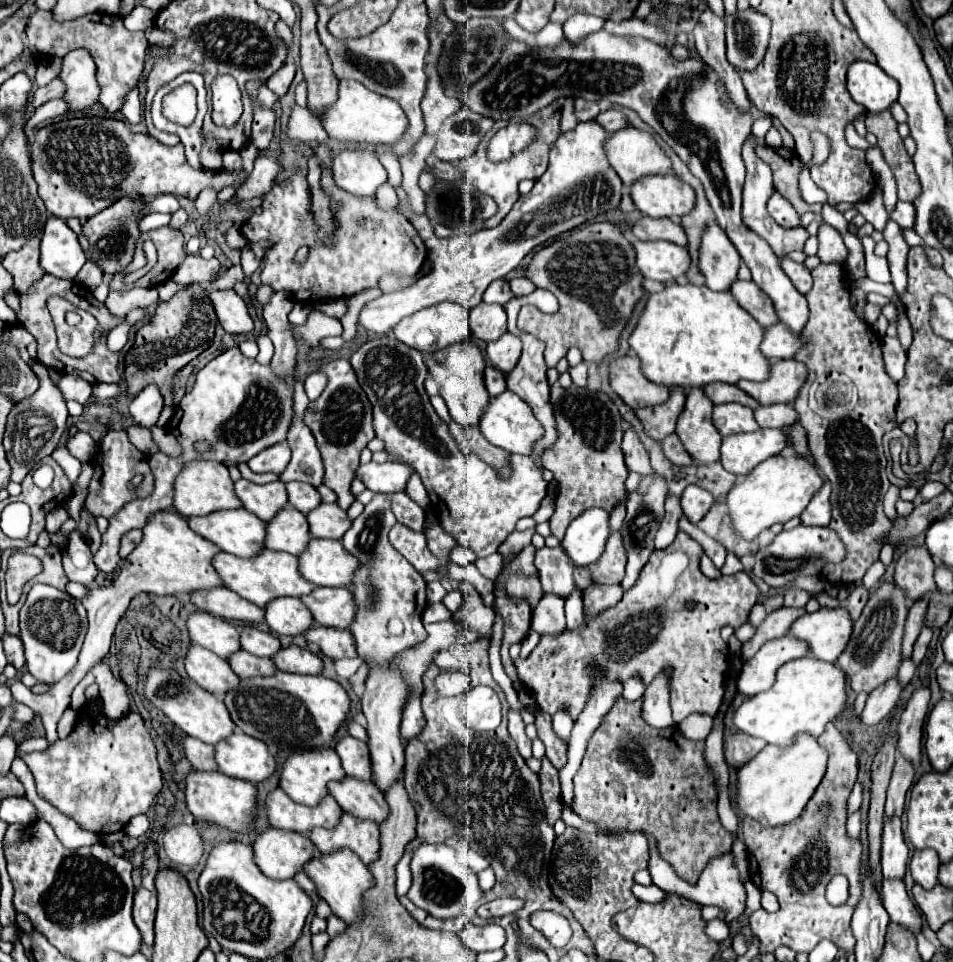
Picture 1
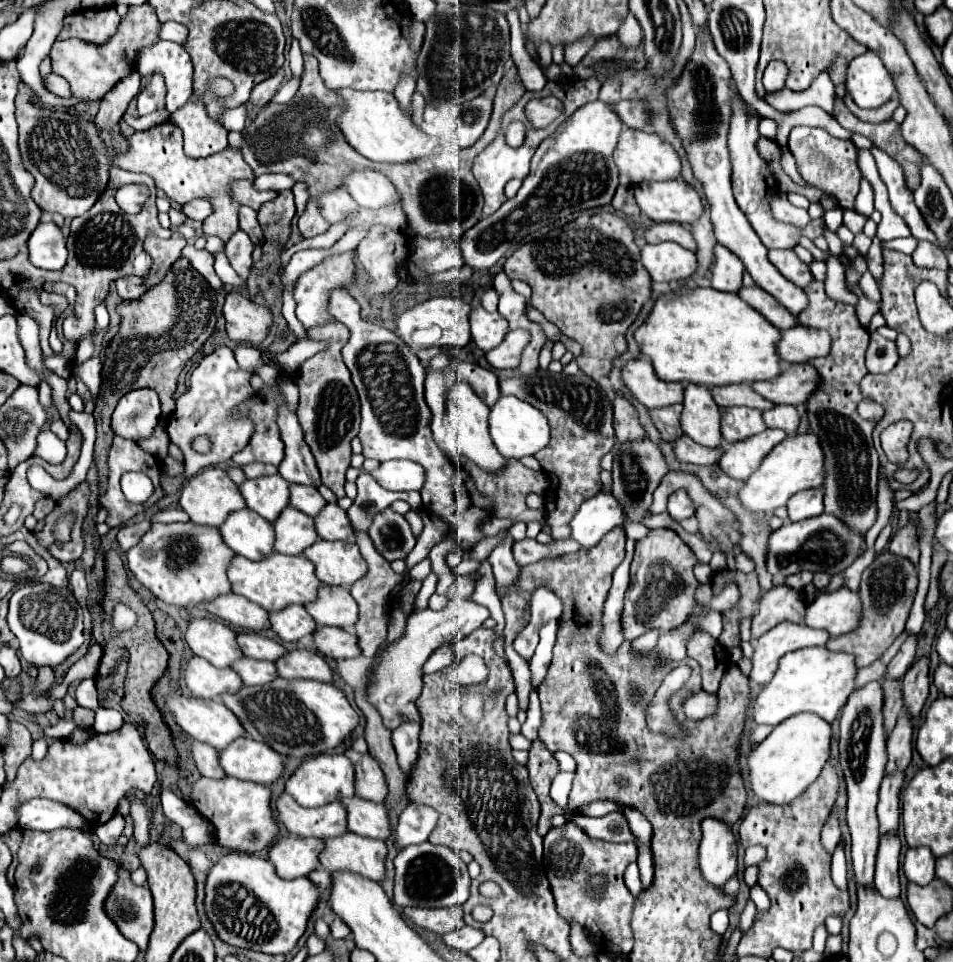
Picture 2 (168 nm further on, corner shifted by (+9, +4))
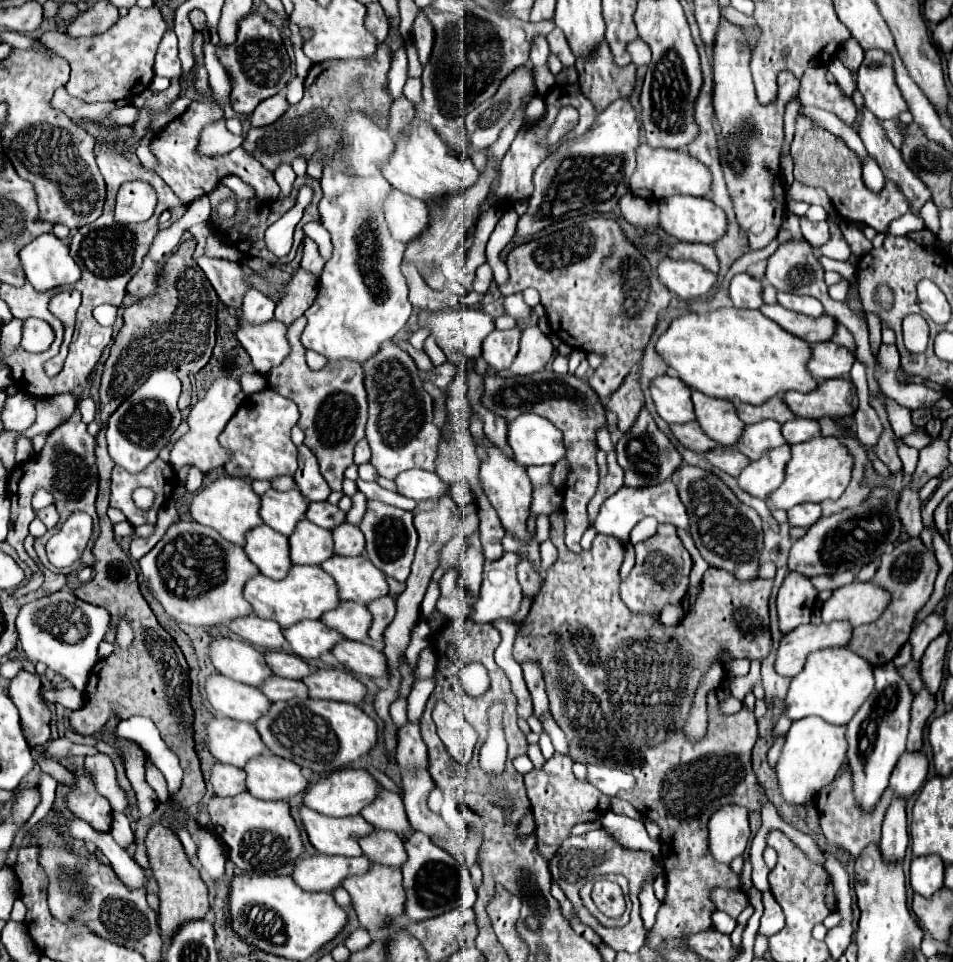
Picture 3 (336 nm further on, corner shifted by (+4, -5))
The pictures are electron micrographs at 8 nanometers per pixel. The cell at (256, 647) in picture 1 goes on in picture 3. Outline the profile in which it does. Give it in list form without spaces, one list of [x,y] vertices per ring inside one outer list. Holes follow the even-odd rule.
[[[268,650],[268,652],[264,652],[264,658],[266,658],[266,664],[270,666],[270,670],[274,670],[274,674],[282,676],[282,678],[300,680],[312,672],[310,666],[302,658],[298,658],[296,654],[284,652],[284,650]]]

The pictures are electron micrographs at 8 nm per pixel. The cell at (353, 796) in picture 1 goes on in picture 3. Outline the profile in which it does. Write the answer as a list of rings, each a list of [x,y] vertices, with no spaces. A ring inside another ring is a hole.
[[[374,830],[360,838],[360,846],[364,850],[364,856],[372,858],[378,864],[386,866],[402,866],[406,862],[406,850],[404,842],[398,834],[390,830]]]

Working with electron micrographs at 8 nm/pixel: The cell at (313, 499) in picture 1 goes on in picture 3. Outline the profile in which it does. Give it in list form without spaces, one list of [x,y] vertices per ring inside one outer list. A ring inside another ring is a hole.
[[[310,502],[306,510],[306,518],[320,528],[332,530],[334,526],[346,520],[346,514],[338,506],[332,506],[330,502]]]

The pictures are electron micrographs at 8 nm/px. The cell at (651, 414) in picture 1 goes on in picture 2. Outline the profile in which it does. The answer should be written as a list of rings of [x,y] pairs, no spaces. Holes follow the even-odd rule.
[[[681,403],[651,411],[651,419],[653,423],[657,423],[657,429],[661,431],[661,437],[665,437],[665,441],[677,441],[683,435],[681,423],[679,423],[681,411],[683,411]]]

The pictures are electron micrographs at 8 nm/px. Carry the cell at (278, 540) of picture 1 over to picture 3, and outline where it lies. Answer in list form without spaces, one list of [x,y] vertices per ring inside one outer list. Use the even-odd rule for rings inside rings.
[[[306,518],[296,524],[288,540],[292,564],[322,564],[324,560],[334,556],[332,534]]]

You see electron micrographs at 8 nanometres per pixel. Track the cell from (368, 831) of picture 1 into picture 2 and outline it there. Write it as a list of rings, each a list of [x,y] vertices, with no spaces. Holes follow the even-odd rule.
[[[345,833],[345,837],[325,841],[321,865],[329,873],[349,871],[381,883],[385,879],[385,857],[387,845],[383,841],[373,841],[369,837]]]

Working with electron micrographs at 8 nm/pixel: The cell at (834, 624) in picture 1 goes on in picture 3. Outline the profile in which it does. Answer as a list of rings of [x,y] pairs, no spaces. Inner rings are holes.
[[[852,582],[832,592],[822,604],[822,622],[848,622],[852,628],[876,622],[888,606],[888,592],[872,582]]]

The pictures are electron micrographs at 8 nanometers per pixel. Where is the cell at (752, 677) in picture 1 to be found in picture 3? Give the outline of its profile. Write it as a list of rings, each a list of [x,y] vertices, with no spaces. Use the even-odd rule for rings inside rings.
[[[832,622],[832,624],[804,624],[786,634],[780,640],[780,648],[774,658],[774,670],[780,676],[796,676],[810,652],[824,650],[824,648],[838,648],[846,646],[850,640],[852,628],[846,622]]]

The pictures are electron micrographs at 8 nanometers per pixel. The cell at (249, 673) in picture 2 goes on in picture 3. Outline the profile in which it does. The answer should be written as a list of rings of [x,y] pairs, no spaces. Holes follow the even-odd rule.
[[[268,678],[262,686],[258,686],[266,698],[270,698],[272,702],[276,700],[290,700],[290,698],[308,698],[308,692],[306,692],[306,686],[302,686],[302,682],[298,680],[286,680],[286,678]]]

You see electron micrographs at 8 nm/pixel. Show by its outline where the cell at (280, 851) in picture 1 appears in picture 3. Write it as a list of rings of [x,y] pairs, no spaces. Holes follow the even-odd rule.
[[[300,856],[294,864],[292,876],[302,890],[310,892],[332,892],[340,886],[346,876],[368,870],[368,858],[346,858],[346,856]]]

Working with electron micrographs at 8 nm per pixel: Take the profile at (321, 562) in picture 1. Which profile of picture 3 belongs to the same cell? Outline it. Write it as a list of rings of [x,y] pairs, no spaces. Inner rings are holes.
[[[332,556],[320,566],[336,580],[340,600],[368,604],[370,600],[388,594],[382,570],[364,556]]]

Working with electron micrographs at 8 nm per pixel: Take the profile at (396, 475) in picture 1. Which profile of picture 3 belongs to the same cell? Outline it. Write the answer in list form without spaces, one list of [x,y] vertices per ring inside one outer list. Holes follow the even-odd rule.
[[[418,468],[406,470],[398,474],[394,482],[396,482],[398,494],[412,498],[416,502],[450,494],[450,486],[446,486],[434,472],[428,472],[428,470],[418,470]]]

